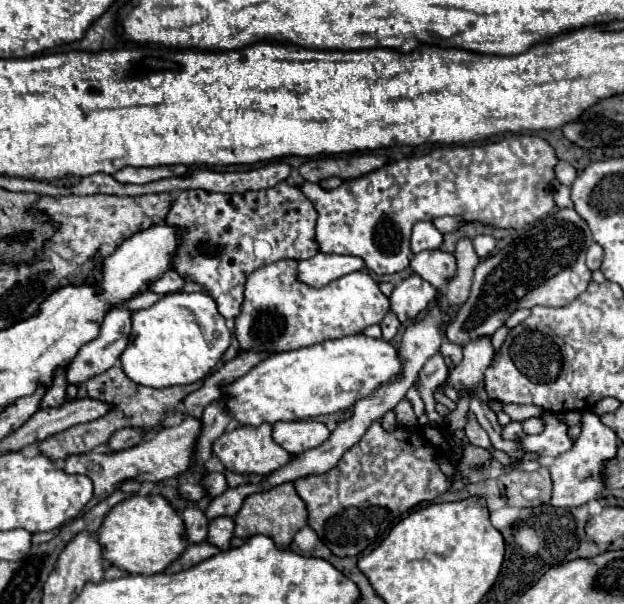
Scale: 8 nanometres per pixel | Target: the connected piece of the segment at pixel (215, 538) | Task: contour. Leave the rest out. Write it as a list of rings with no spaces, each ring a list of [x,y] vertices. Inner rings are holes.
[[[220,516],[216,520],[210,520],[206,538],[210,544],[218,546],[220,550],[228,550],[232,536],[234,536],[234,520],[230,516]]]

